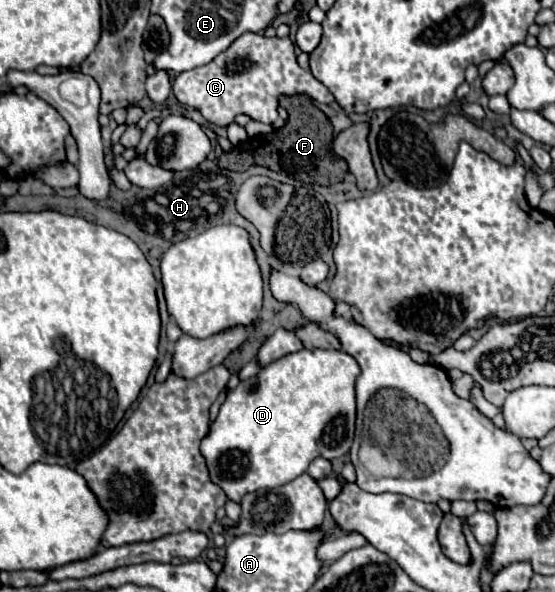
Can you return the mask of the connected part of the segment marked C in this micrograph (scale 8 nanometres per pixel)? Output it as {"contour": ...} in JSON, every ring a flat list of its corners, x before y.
{"contour":[[244,32,210,64,182,72,174,80,172,90,184,106,196,108,216,126,228,126,238,114,246,114,262,124,272,124,278,118,278,98,282,94,308,94,318,102,334,102,332,92,318,82,310,70,298,66,290,38,266,38,256,32]]}

